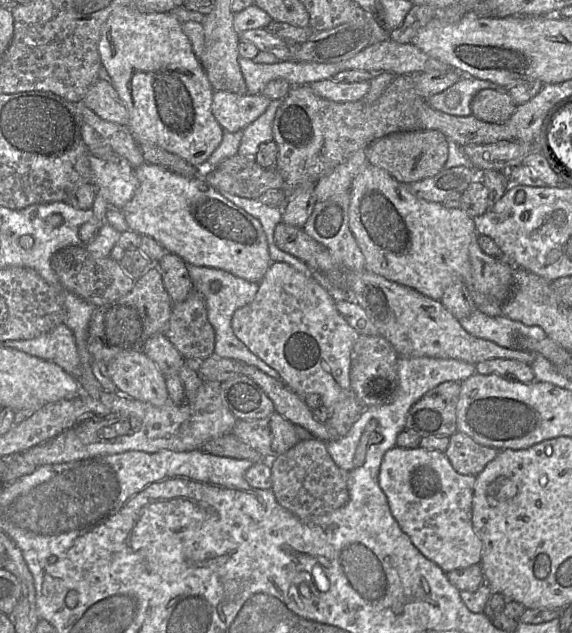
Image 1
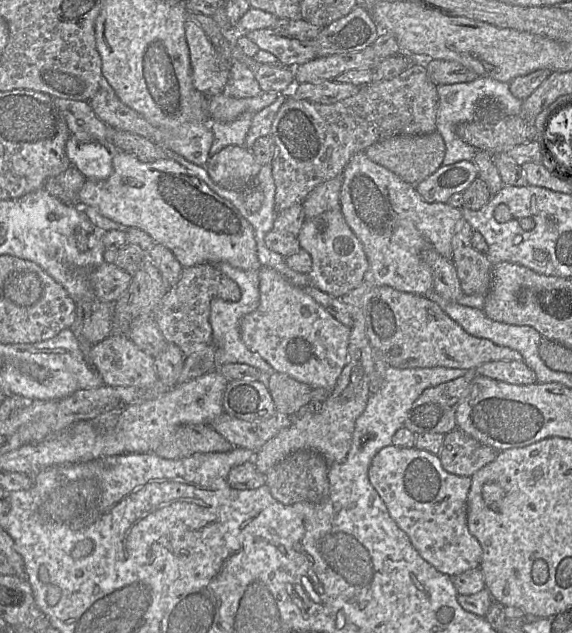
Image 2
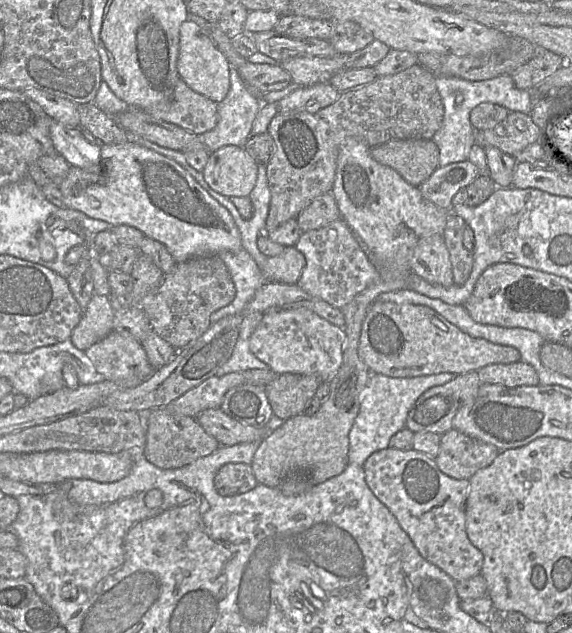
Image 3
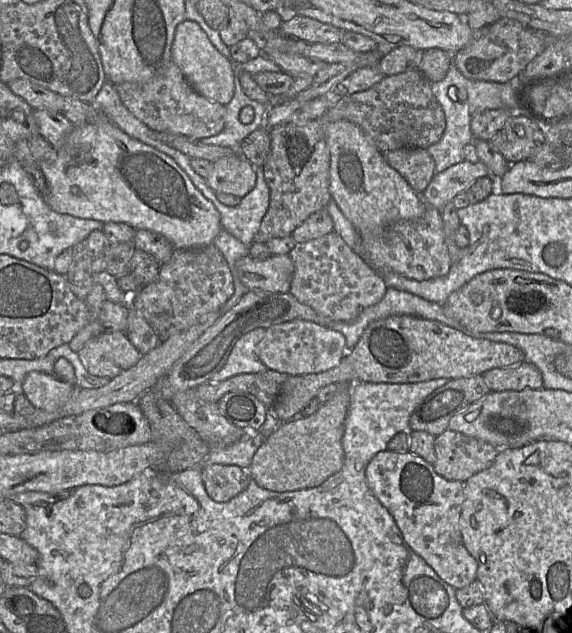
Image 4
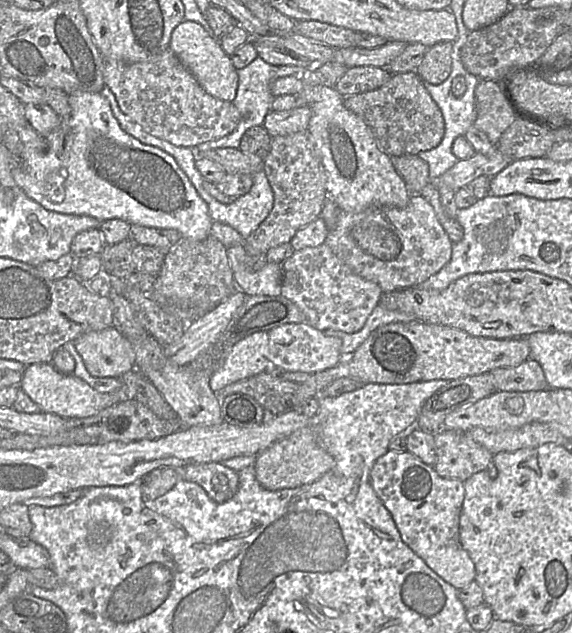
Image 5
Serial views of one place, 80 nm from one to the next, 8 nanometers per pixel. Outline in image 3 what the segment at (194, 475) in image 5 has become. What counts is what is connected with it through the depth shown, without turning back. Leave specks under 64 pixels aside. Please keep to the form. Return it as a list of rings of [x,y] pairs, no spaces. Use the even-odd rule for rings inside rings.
[[[230,463],[217,472],[214,485],[221,496],[229,497],[246,493],[258,485],[251,464]]]

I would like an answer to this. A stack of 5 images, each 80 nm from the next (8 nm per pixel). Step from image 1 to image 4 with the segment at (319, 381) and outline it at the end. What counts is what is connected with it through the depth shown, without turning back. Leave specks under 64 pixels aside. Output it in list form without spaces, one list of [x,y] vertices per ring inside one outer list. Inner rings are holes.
[[[295,319],[267,328],[264,338],[257,345],[258,357],[268,369],[289,376],[332,369],[339,365],[346,351],[346,338],[342,333],[303,319]]]

